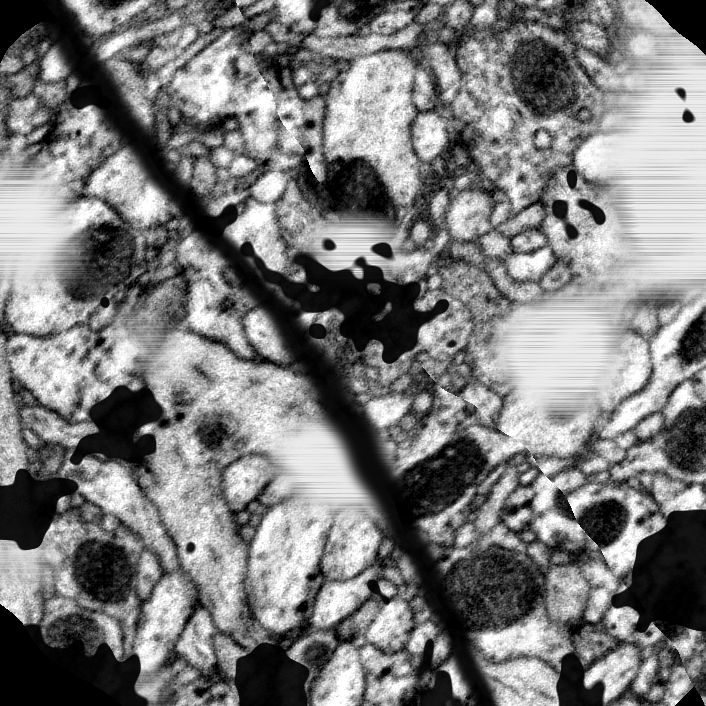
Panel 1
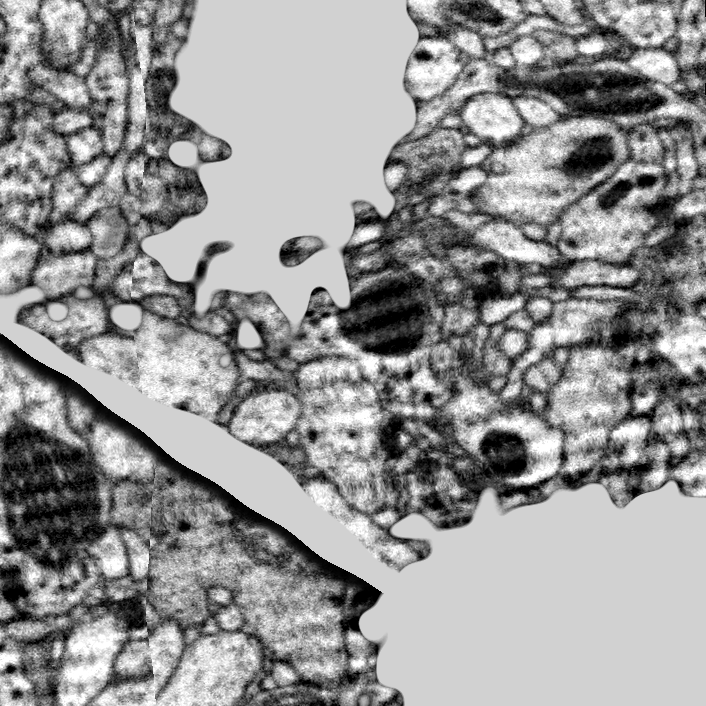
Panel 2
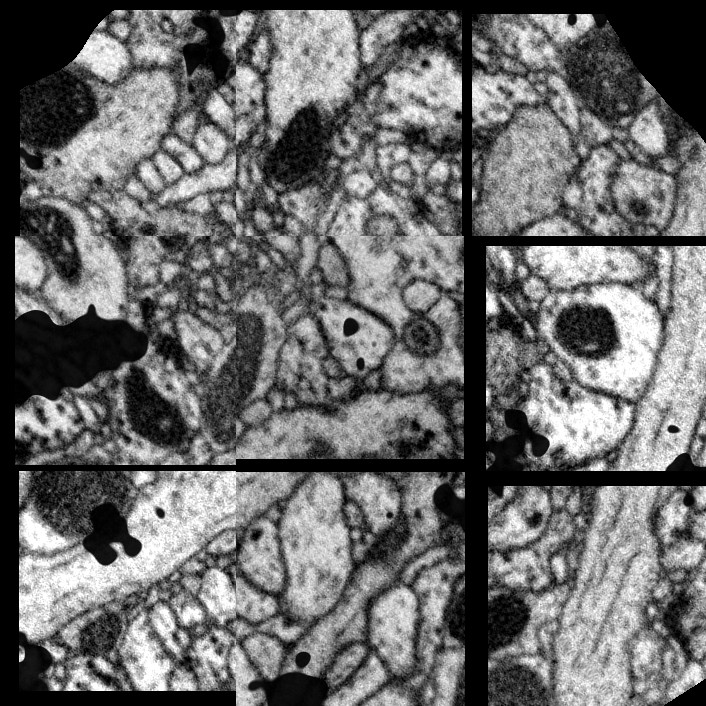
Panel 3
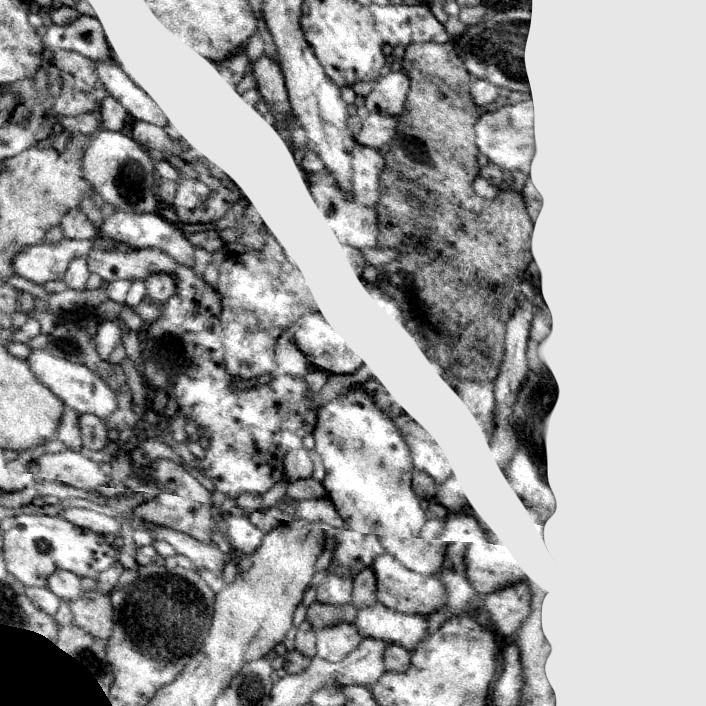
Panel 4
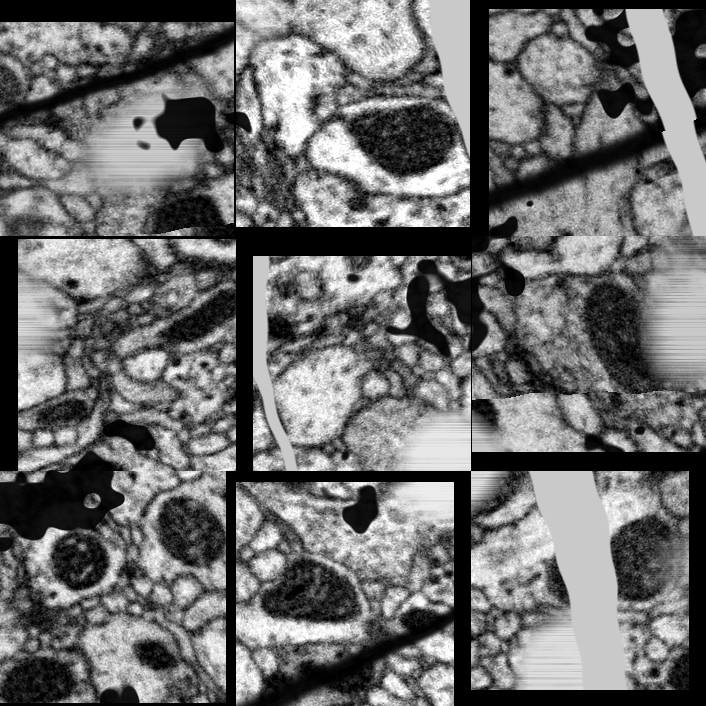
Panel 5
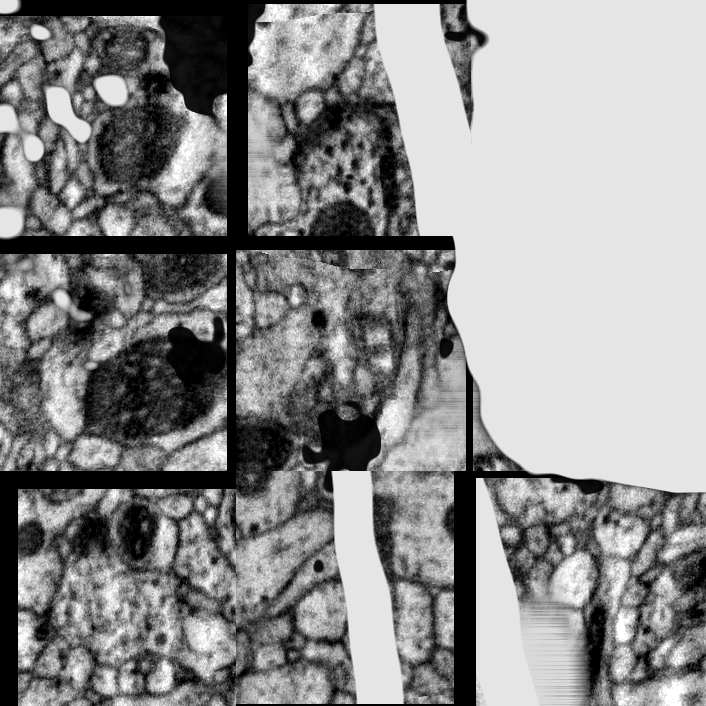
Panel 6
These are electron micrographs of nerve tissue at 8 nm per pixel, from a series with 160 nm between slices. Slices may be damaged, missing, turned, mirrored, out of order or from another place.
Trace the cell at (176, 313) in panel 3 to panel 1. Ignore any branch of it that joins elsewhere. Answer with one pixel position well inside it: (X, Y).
(387, 410)

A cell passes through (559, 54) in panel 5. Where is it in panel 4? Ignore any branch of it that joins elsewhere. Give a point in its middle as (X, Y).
(400, 588)

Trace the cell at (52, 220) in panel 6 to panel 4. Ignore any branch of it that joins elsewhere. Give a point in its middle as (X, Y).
(92, 519)

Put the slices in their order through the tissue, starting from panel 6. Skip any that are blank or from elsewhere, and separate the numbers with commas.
6, 2, 4, 3, 1, 5

